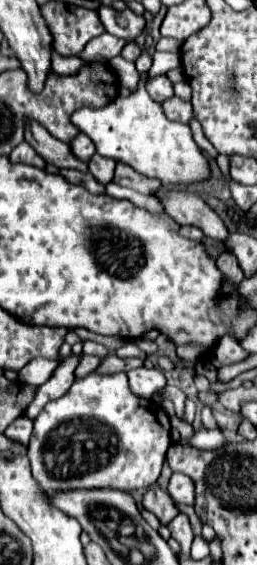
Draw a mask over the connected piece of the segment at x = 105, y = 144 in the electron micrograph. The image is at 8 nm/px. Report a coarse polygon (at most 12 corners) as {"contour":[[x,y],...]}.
{"contour":[[143,84],[71,122],[97,154],[163,184],[211,176]]}

